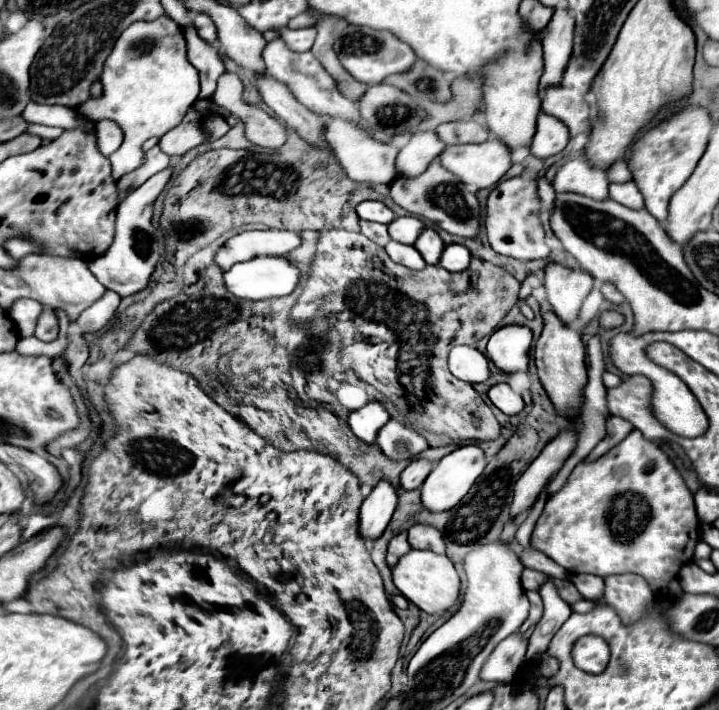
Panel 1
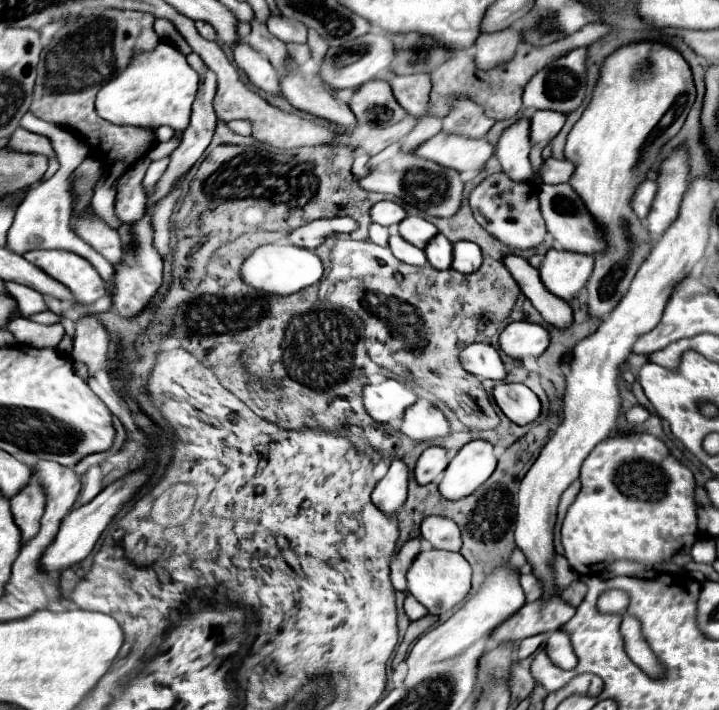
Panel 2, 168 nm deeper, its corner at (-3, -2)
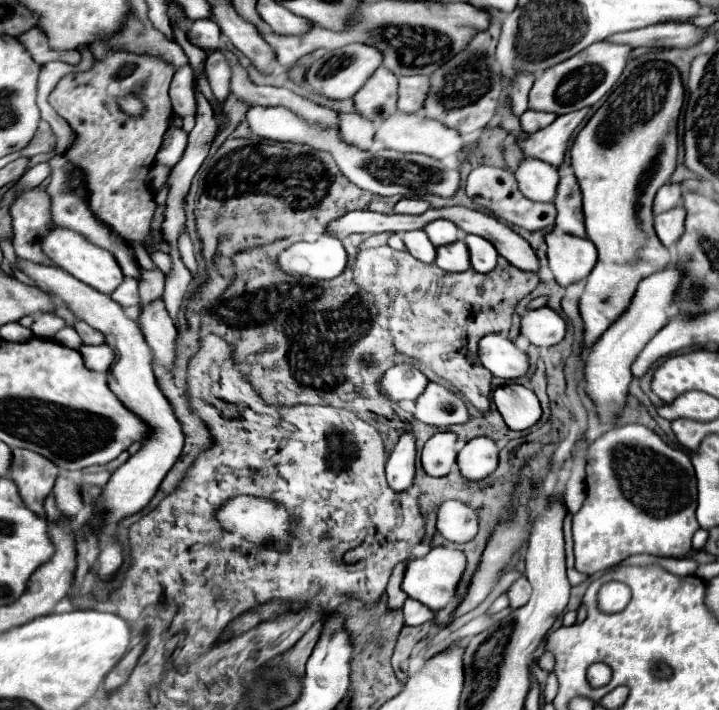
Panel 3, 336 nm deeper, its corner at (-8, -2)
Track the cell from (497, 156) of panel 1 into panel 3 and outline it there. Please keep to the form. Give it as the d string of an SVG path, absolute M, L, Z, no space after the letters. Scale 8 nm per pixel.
M392 113L390 117L386 117L386 121L380 123L380 127L374 133L374 141L380 143L386 149L394 149L400 153L422 153L434 159L444 159L450 155L456 155L464 145L462 139L458 137L458 131L444 127L442 123L428 119L420 113Z

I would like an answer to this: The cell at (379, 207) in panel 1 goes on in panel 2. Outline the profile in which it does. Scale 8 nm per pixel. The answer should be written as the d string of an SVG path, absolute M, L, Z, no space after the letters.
M379 201L371 207L371 221L379 225L393 225L405 219L405 209L393 201Z

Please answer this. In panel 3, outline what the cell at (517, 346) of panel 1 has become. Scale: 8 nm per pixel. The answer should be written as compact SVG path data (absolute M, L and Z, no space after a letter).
M548 305L522 315L522 333L536 347L552 347L566 335L566 321Z

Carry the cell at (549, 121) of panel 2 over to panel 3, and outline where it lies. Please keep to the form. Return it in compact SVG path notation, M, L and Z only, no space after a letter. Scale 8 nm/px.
M528 109L526 113L520 115L520 127L522 127L522 131L534 133L534 131L550 125L554 119L556 119L554 113L544 113L544 111L532 111L532 109Z

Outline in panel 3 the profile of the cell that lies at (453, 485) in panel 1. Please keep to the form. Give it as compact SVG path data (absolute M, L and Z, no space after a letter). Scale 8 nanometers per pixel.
M490 437L468 441L458 453L458 469L470 481L488 477L498 467L498 445Z

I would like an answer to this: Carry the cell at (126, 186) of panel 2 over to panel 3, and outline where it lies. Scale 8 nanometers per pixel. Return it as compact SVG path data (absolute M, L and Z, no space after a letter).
M158 251L150 255L150 258L156 264L156 266L164 273L164 275L167 275L171 271L172 263L170 256L167 253Z

